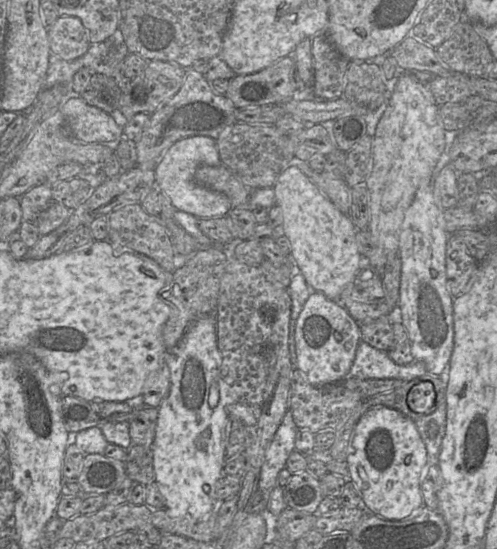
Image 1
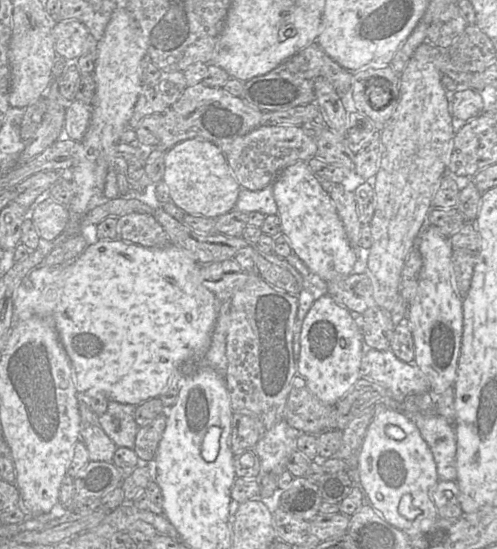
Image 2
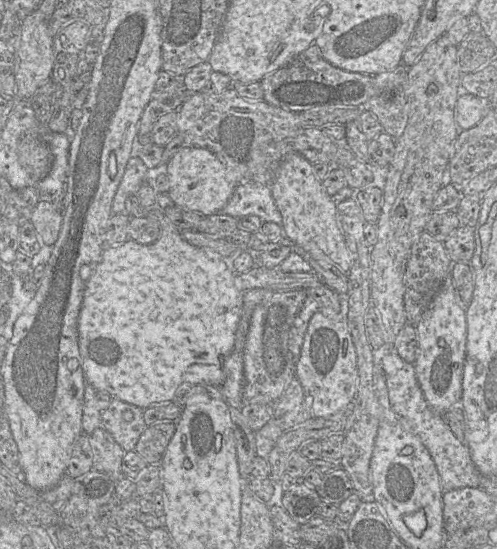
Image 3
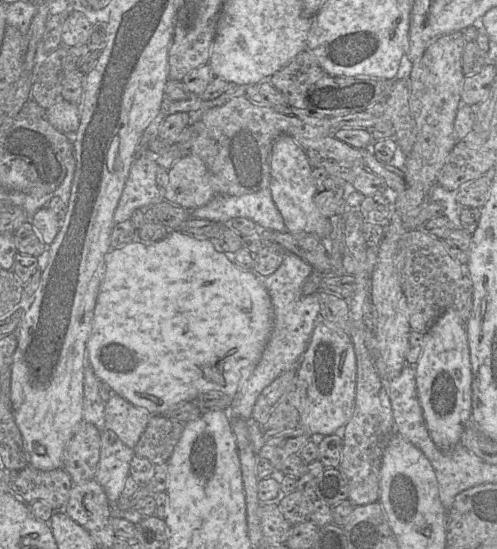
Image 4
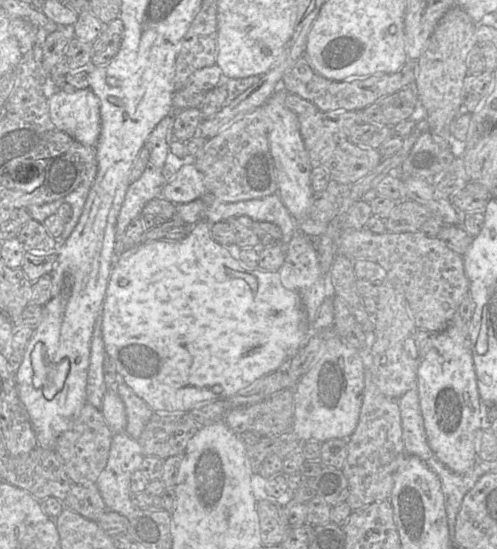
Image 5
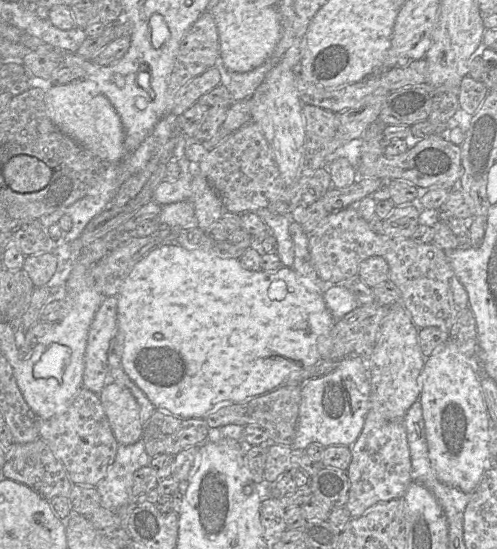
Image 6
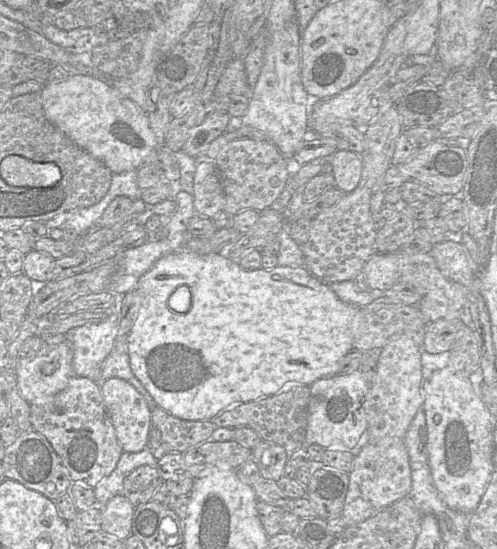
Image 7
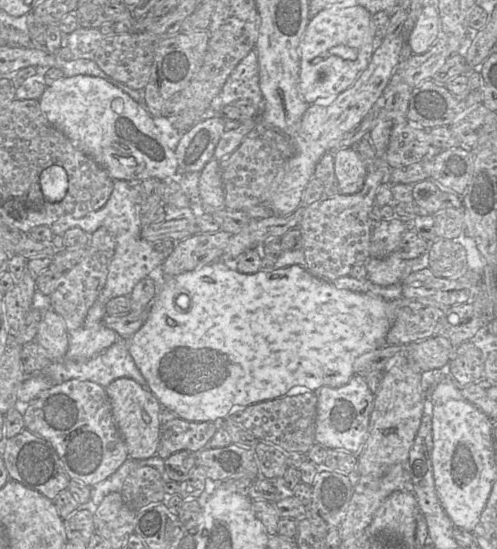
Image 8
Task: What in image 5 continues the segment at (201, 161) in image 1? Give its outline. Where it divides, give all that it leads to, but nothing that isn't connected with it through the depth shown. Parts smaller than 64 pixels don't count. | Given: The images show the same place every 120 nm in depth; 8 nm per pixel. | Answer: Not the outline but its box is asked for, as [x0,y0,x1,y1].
[162,164,207,204]

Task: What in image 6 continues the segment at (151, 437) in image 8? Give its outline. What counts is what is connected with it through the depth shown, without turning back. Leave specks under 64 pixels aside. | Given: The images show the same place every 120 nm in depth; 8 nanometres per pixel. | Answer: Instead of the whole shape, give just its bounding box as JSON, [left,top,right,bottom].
[99,382,143,445]

